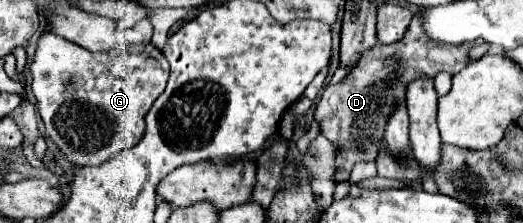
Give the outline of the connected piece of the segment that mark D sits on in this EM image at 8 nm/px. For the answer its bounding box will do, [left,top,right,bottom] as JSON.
[315,16,477,180]

